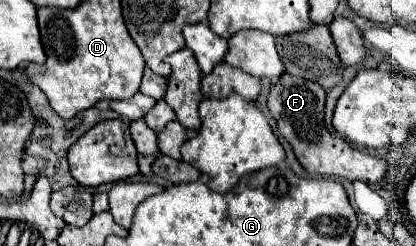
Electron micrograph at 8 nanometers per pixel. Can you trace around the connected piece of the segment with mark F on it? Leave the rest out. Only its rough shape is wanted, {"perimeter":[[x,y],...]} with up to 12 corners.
{"perimeter":[[289,73],[267,107],[311,175],[369,185],[389,163],[333,137],[325,89]]}

